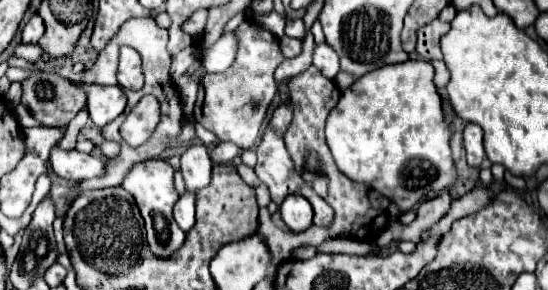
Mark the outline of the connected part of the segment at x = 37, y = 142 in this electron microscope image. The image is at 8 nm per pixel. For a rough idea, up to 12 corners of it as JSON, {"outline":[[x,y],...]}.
{"outline":[[22,128],[26,150],[42,160],[62,140],[60,128]]}

